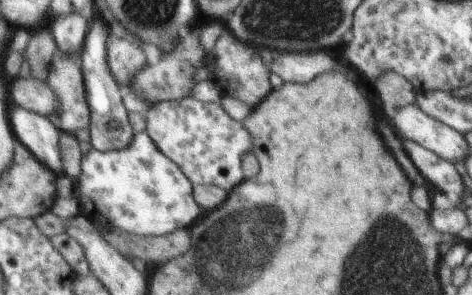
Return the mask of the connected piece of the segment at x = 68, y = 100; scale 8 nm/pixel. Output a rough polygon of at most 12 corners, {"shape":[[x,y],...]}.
{"shape":[[59,50],[50,85],[62,114],[51,118],[74,136],[91,128],[92,105],[81,54]]}

